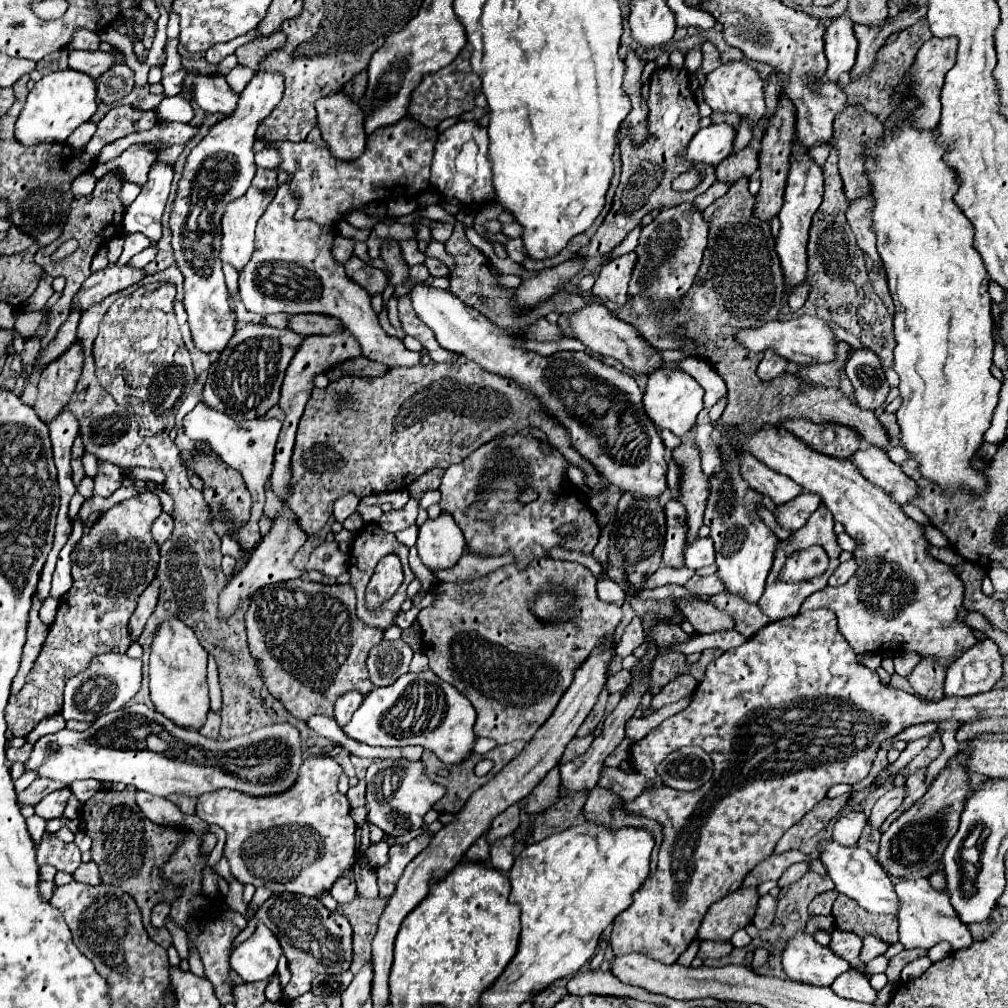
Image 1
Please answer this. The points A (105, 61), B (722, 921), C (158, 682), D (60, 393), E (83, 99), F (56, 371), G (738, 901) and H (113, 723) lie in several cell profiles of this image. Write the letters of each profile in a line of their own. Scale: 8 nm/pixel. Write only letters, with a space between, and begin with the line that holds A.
A
B G
C
D F
E
H

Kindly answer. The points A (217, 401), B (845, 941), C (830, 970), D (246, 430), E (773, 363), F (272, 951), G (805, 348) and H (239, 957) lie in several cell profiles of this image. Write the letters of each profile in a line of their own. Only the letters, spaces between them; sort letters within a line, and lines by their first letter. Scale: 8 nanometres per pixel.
A
B
C
D
E
F H
G

